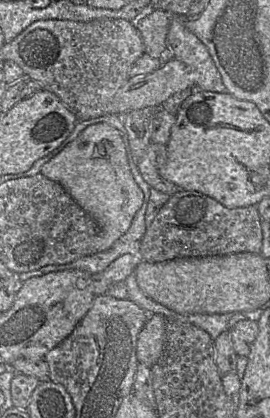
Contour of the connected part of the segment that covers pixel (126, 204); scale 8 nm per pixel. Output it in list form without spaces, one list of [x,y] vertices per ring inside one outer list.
[[[106,123],[87,127],[49,162],[40,174],[59,183],[99,226],[99,252],[108,249],[130,227],[144,194],[132,175],[121,133]]]

